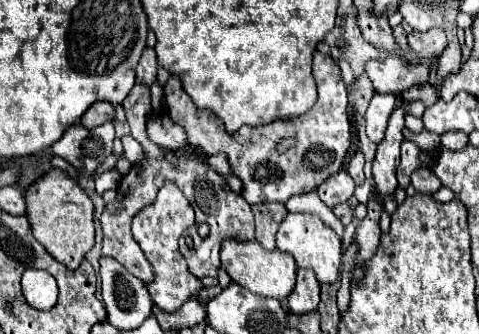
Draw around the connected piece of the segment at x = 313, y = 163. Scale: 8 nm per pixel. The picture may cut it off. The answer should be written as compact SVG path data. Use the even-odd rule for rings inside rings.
M320 51L314 53L314 79L318 83L318 99L312 105L312 109L308 109L304 115L298 117L290 117L290 119L276 119L270 125L260 125L260 127L250 127L244 125L240 127L236 133L228 133L224 129L224 123L220 117L216 117L214 113L210 113L208 109L200 109L194 105L194 101L188 97L188 93L182 89L180 77L170 75L168 83L164 85L165 92L165 111L170 115L178 125L184 127L186 135L188 135L188 143L190 145L198 145L202 149L208 151L208 155L214 155L216 151L224 151L230 159L230 165L234 169L234 175L242 179L244 183L244 191L242 197L248 203L266 203L266 201L278 201L284 203L288 201L292 195L300 195L300 193L308 193L312 189L316 189L318 185L322 185L332 173L340 171L346 151L350 147L350 119L348 119L348 93L346 93L346 85L340 77L340 69L336 65L336 61L330 55L322 55ZM282 139L294 139L296 145L286 149L284 153L280 153L276 147Z

